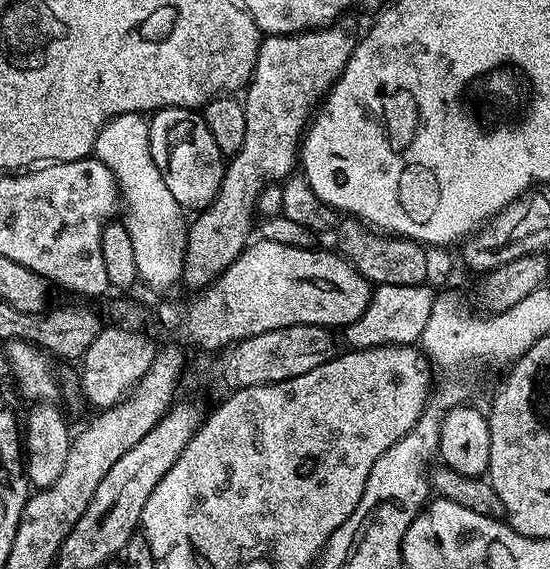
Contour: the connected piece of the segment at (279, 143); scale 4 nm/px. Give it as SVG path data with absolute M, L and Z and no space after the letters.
M344 22L294 34L265 35L261 39L252 77L242 92L246 114L242 150L227 161L222 186L218 186L212 205L188 224L183 283L189 284L192 290L203 290L218 279L249 243L248 231L254 228L256 199L268 184L293 175L292 167L297 167L302 137L310 117L346 68L356 41L357 37L352 36Z

